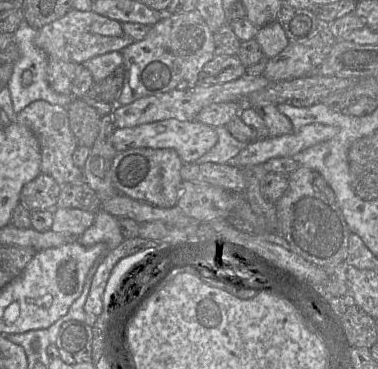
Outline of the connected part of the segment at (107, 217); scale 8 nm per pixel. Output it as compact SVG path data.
M101 209L96 213L93 224L79 237L79 242L83 246L105 243L107 251L110 251L120 245L124 239L118 218Z

